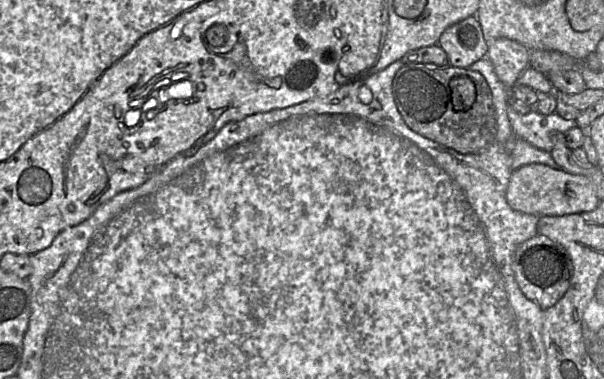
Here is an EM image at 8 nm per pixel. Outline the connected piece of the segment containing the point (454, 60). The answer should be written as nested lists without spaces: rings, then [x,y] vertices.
[[[470,16],[448,27],[437,43],[446,53],[448,65],[469,68],[486,57],[488,44],[475,16]]]

